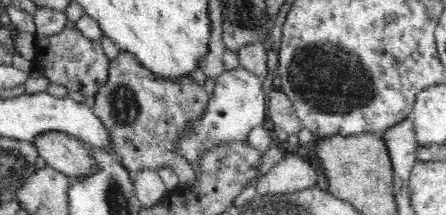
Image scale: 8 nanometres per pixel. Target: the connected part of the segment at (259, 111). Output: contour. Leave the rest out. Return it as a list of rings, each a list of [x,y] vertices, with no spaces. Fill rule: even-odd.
[[[239,65],[233,70],[225,70],[216,80],[213,98],[209,100],[209,108],[205,119],[189,140],[181,142],[181,151],[187,160],[194,159],[201,148],[211,141],[225,139],[247,139],[247,134],[256,126],[268,125],[268,103],[263,92],[262,79],[254,72]]]

